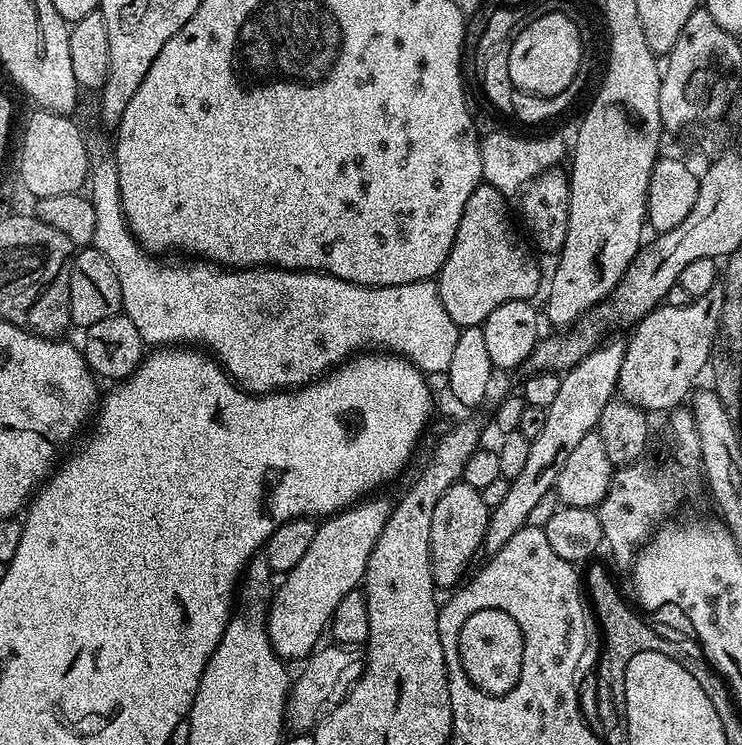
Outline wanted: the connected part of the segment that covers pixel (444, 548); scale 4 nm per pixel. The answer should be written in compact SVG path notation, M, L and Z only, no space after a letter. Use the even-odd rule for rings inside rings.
M457 482L449 486L446 494L442 494L438 506L434 506L432 525L430 526L432 578L436 581L437 585L444 586L444 584L452 584L451 586L456 586L461 583L460 575L467 570L468 563L476 556L476 551L481 551L484 543L484 534L488 531L489 515L490 510L486 506L486 502L482 502L482 494L478 488L472 488L469 484Z

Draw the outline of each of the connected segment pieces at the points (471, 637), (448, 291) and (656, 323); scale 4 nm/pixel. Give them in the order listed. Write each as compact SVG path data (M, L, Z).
M479 608L463 621L459 632L459 656L464 675L472 684L492 696L510 691L521 677L524 639L521 627L501 608Z
M482 182L476 187L474 194L466 198L466 210L462 214L462 222L458 222L456 241L438 273L438 287L443 306L458 325L483 325L484 319L498 306L502 306L502 302L532 300L540 288L540 282L542 283L541 265L536 265L536 260L532 257L533 249L520 241L520 236L512 225L512 216L508 213L504 196L505 193L501 189Z
M705 294L688 302L665 302L641 316L631 329L632 337L624 344L624 357L616 380L619 399L645 410L650 407L672 410L689 399L693 377L709 363L714 351L723 298L720 294Z

